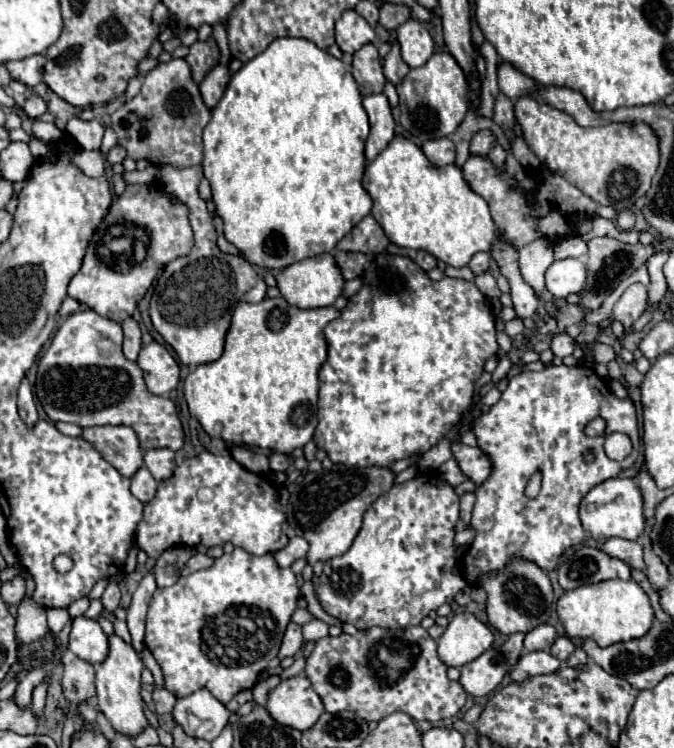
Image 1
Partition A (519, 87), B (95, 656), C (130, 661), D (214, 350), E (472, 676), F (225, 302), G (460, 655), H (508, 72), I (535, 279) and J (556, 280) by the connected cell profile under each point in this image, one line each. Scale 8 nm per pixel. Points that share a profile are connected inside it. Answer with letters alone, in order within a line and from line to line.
A H
B
C
D F
E
G
I
J

